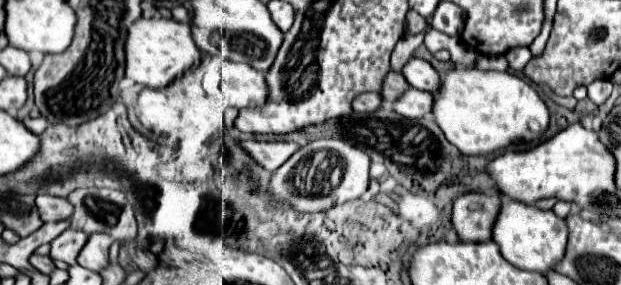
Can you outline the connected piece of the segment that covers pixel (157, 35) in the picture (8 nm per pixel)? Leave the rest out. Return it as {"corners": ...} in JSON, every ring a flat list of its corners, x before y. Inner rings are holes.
{"corners":[[138,18,130,28,124,44,126,52,126,78,148,86,148,88,162,88,168,86,174,78,184,74,184,70,190,70,196,62,200,62,202,52,192,42,190,26,166,20,166,18]]}

